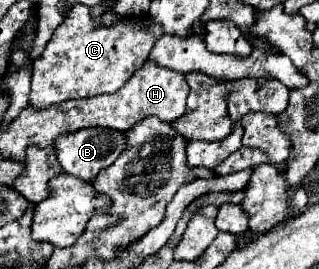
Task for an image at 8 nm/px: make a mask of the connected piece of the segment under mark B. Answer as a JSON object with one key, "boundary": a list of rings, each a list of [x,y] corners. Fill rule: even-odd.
{"boundary":[[[84,128],[70,134],[62,134],[54,140],[54,150],[58,156],[58,162],[66,174],[78,176],[86,182],[94,180],[100,170],[114,164],[114,160],[120,156],[120,152],[126,148],[126,138],[118,130],[110,128]]]}

